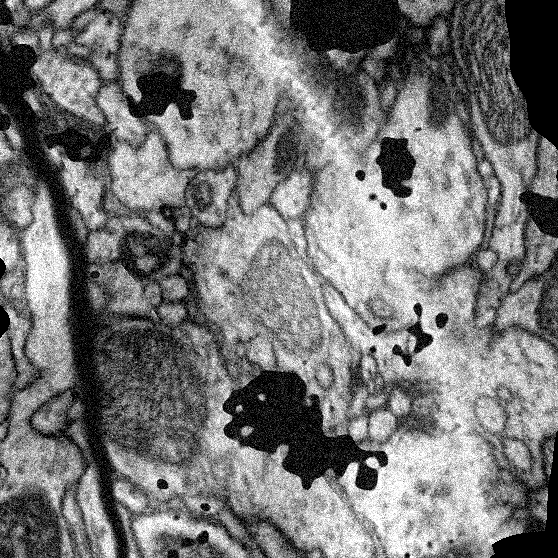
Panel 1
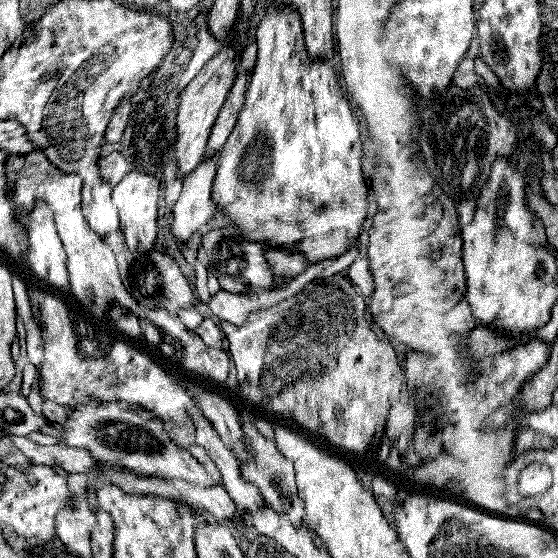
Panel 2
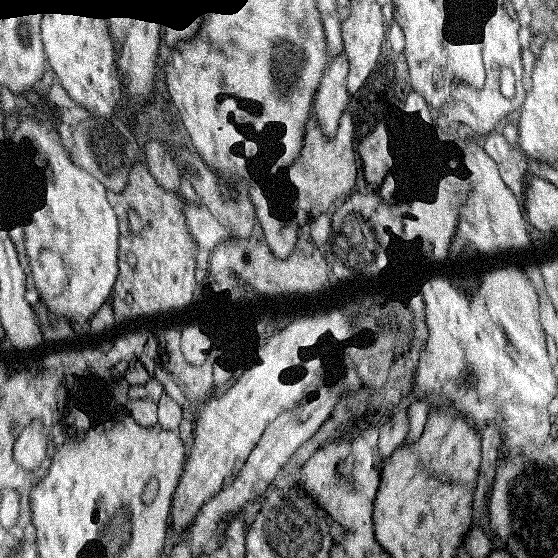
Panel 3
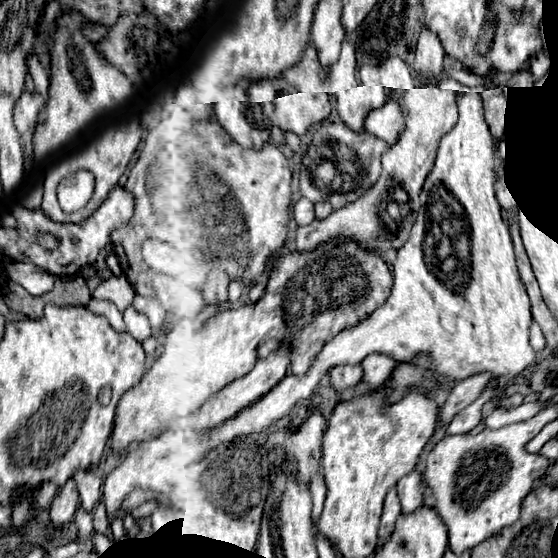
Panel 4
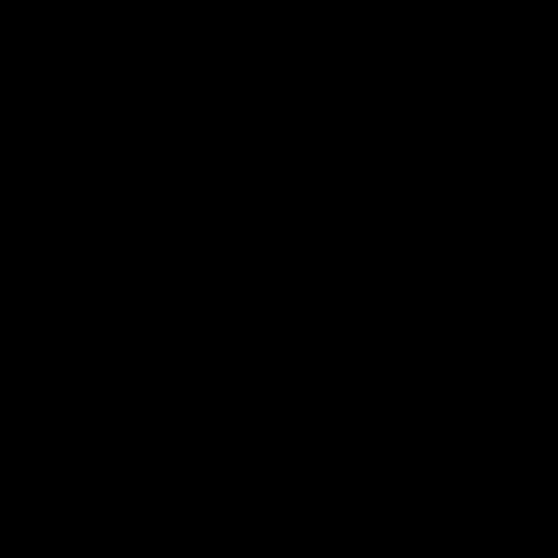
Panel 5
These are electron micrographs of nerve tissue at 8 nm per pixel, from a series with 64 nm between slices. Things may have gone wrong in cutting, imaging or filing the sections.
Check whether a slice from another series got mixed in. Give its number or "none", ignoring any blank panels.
none

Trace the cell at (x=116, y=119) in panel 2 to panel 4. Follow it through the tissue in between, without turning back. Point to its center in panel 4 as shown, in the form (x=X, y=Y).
(x=427, y=58)

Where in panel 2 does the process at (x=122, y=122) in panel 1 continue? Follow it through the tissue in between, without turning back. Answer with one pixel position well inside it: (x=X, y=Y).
(x=192, y=210)

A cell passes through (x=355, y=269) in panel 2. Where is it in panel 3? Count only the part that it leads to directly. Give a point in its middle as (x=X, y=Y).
(x=203, y=255)

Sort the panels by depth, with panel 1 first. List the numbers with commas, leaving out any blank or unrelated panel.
1, 3, 4, 2

